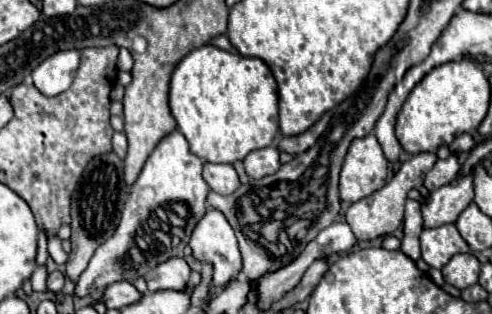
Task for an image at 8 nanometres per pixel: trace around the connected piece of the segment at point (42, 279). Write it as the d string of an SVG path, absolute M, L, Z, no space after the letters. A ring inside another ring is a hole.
M46 265L37 266L37 268L34 270L33 274L30 277L32 290L35 291L35 292L44 292L44 291L46 291L47 276L41 276L41 275L47 275ZM41 273L44 273L44 274L41 274ZM34 285L35 285L36 288L34 288Z

